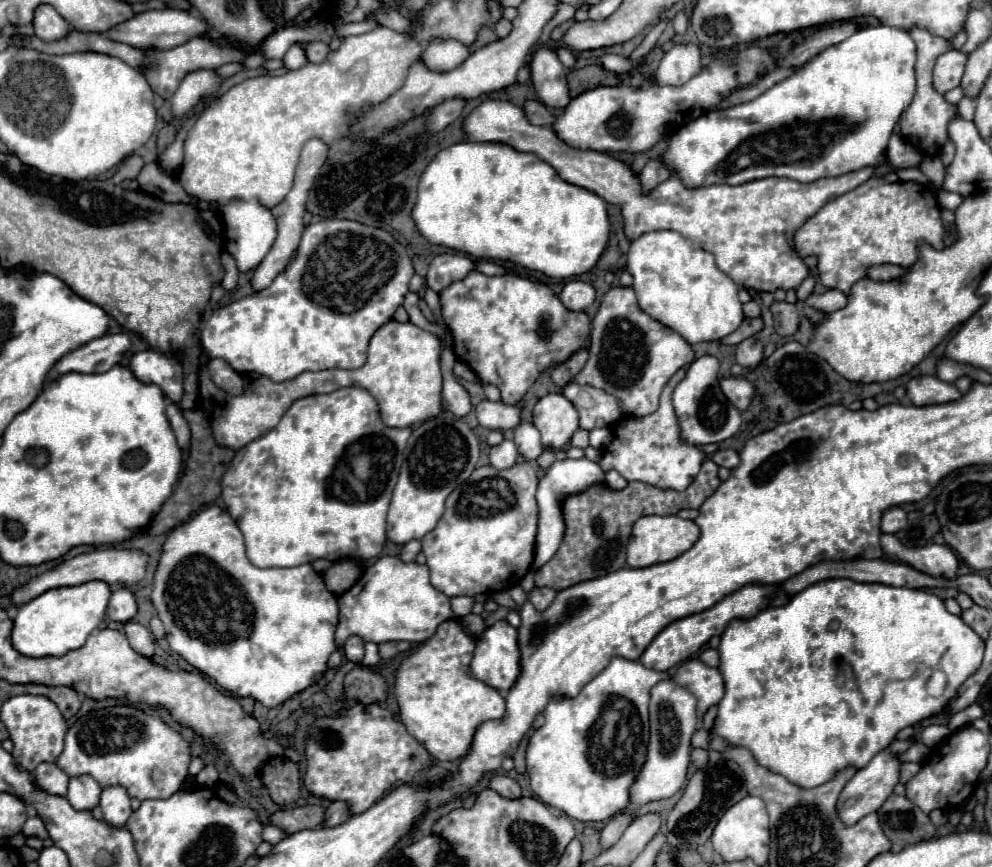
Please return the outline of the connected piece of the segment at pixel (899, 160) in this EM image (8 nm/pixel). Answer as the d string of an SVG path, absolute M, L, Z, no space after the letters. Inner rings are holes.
M892 134L888 146L888 162L898 168L916 168L922 162L922 154L902 136Z

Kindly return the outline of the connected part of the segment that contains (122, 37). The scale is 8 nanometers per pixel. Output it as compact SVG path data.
M162 8L162 10L144 10L130 20L108 30L108 38L124 44L132 44L134 48L174 48L188 42L194 36L204 36L208 32L206 22L200 16L192 16L188 10Z

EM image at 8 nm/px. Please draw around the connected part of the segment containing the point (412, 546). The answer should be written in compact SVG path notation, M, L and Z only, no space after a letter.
M410 540L408 544L404 544L404 548L402 548L402 552L400 552L398 558L404 560L404 562L414 562L418 552L420 552L420 542L418 540Z

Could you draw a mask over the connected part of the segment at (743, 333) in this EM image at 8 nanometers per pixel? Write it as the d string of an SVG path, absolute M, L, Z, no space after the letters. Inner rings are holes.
M746 318L740 328L736 332L732 332L730 336L726 336L722 342L724 344L740 344L742 340L746 340L748 336L756 336L760 330L764 328L764 322L762 318Z

